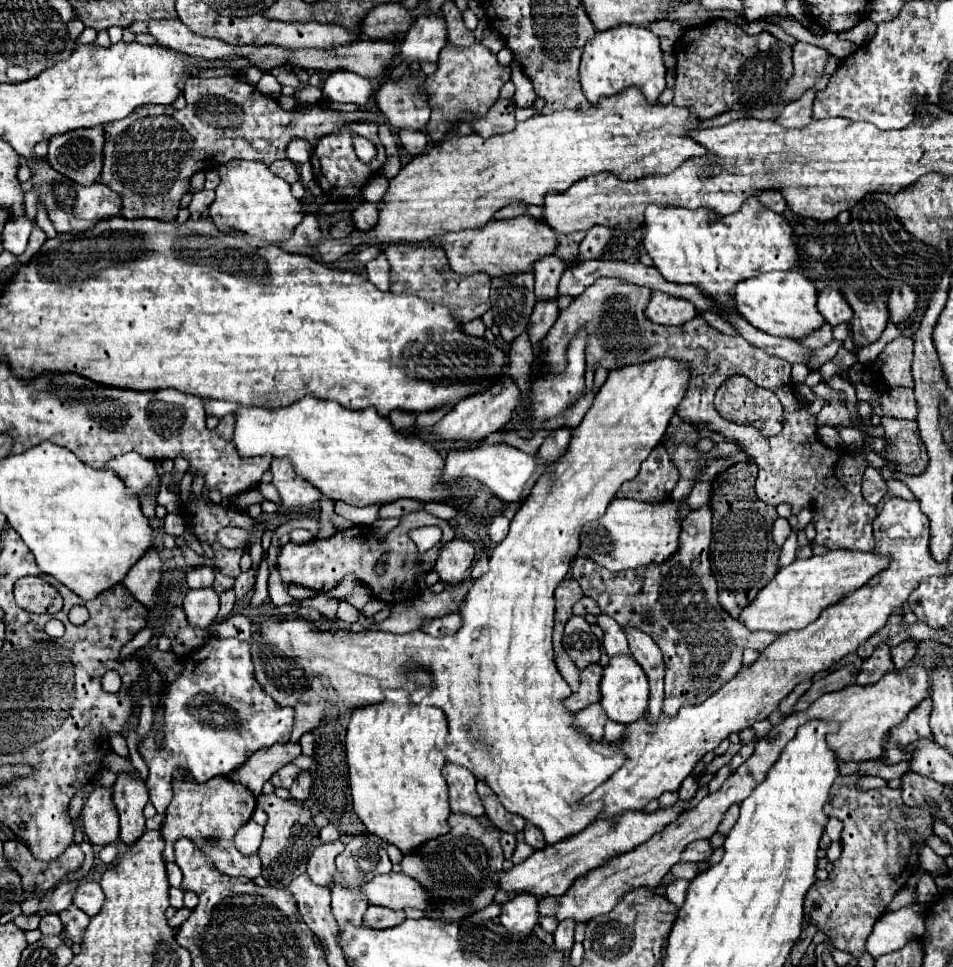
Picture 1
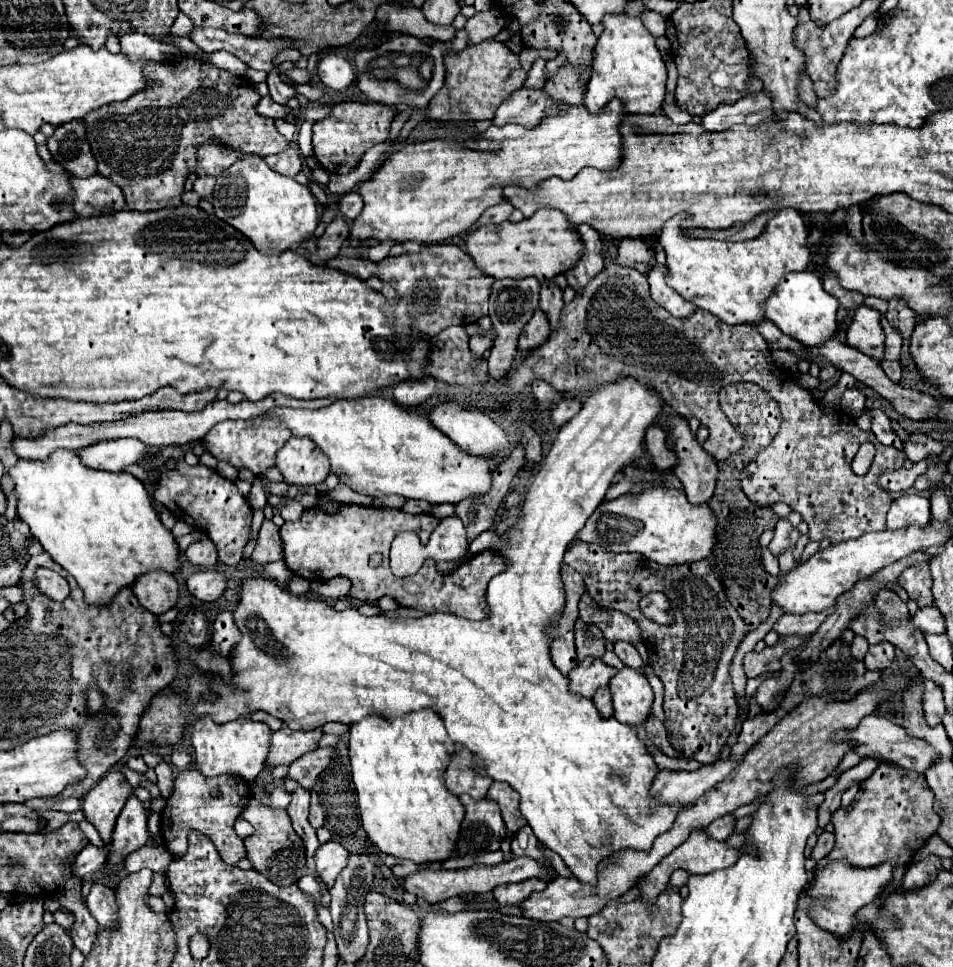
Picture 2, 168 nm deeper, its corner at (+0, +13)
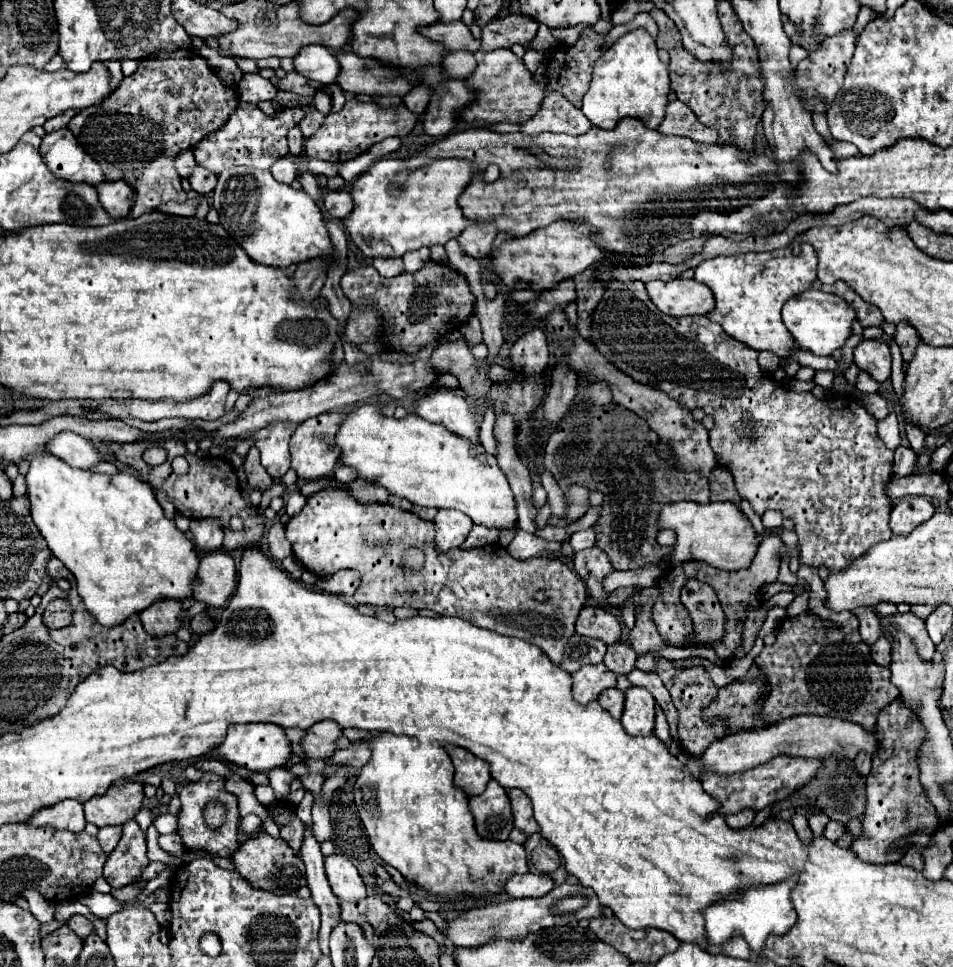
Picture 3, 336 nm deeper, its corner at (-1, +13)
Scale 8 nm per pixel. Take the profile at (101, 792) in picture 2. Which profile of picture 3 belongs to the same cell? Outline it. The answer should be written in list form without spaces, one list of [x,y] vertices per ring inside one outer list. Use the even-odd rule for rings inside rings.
[[[128,780],[122,786],[114,786],[112,790],[108,790],[104,796],[94,796],[92,800],[84,802],[86,820],[96,824],[98,828],[124,824],[140,812],[142,800],[142,784]]]

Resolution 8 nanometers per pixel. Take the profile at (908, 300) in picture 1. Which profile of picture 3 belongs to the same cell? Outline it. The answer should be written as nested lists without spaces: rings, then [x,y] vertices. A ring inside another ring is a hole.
[[[898,324],[896,326],[896,344],[902,350],[902,358],[904,362],[910,362],[914,358],[914,352],[918,348],[920,338],[916,336],[914,328],[908,328],[908,324]]]

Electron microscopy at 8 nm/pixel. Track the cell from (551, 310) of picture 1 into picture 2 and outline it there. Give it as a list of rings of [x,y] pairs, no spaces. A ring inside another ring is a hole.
[[[535,310],[535,314],[531,316],[531,320],[527,322],[527,326],[519,336],[519,348],[521,350],[535,348],[535,344],[543,342],[549,336],[549,332],[551,332],[549,318],[543,314],[543,310]]]

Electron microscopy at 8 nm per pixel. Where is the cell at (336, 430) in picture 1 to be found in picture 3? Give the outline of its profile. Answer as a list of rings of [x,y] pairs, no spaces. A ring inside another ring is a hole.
[[[372,404],[360,406],[354,412],[348,414],[348,418],[342,422],[338,434],[336,434],[336,446],[342,448],[342,464],[352,466],[358,470],[360,478],[378,482],[384,486],[390,494],[396,494],[400,498],[408,498],[412,504],[418,506],[434,506],[434,508],[454,508],[464,512],[472,518],[474,524],[482,524],[488,528],[508,528],[512,530],[518,522],[516,514],[516,500],[510,490],[508,478],[498,466],[496,458],[488,454],[480,442],[464,440],[452,432],[448,432],[440,424],[426,422],[418,418],[416,414],[408,414],[402,420],[386,418],[380,414],[380,410]]]

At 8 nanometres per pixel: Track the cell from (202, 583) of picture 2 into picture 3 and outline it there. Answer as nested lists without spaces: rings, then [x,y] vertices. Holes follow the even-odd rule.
[[[226,550],[208,552],[202,556],[198,576],[194,580],[194,598],[220,608],[236,588],[234,558]]]

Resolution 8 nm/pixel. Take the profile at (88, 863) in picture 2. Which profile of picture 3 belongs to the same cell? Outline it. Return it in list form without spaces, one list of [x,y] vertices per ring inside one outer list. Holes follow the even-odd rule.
[[[122,824],[100,828],[98,840],[100,840],[100,846],[104,846],[104,852],[106,852],[106,854],[110,854],[110,852],[116,848],[120,836],[122,836]]]

